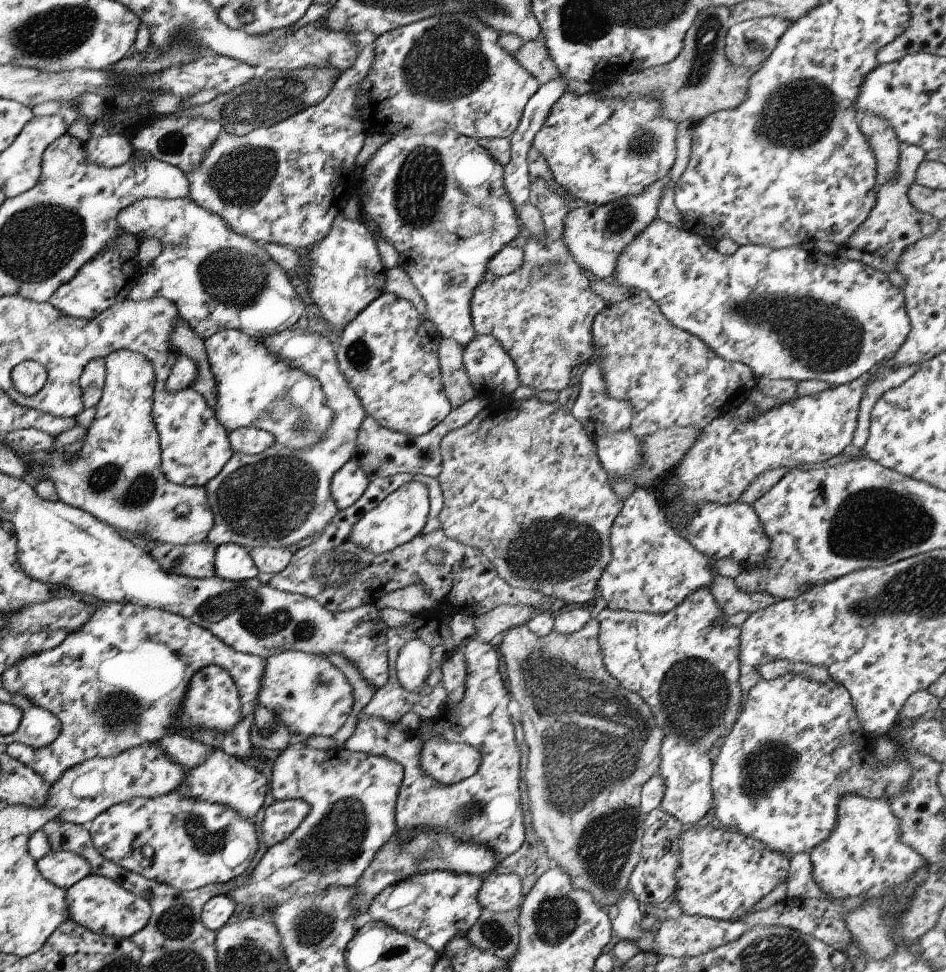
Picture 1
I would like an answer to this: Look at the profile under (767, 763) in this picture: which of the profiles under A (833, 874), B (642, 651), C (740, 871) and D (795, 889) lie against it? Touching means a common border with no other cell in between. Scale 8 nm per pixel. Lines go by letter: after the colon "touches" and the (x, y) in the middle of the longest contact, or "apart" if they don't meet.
A: touches (836, 814)
B: touches (710, 785)
C: touches (761, 843)
D: touches (798, 853)

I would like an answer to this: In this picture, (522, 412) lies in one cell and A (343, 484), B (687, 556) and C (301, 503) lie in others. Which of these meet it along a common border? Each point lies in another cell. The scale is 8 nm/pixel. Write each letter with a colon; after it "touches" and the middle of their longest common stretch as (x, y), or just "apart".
A: touches (360, 468)
B: touches (609, 548)
C: touches (355, 436)

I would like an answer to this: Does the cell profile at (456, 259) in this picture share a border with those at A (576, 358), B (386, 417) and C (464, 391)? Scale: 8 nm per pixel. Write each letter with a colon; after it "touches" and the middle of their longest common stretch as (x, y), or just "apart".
A: touches (468, 307)
B: touches (432, 325)
C: touches (452, 339)

